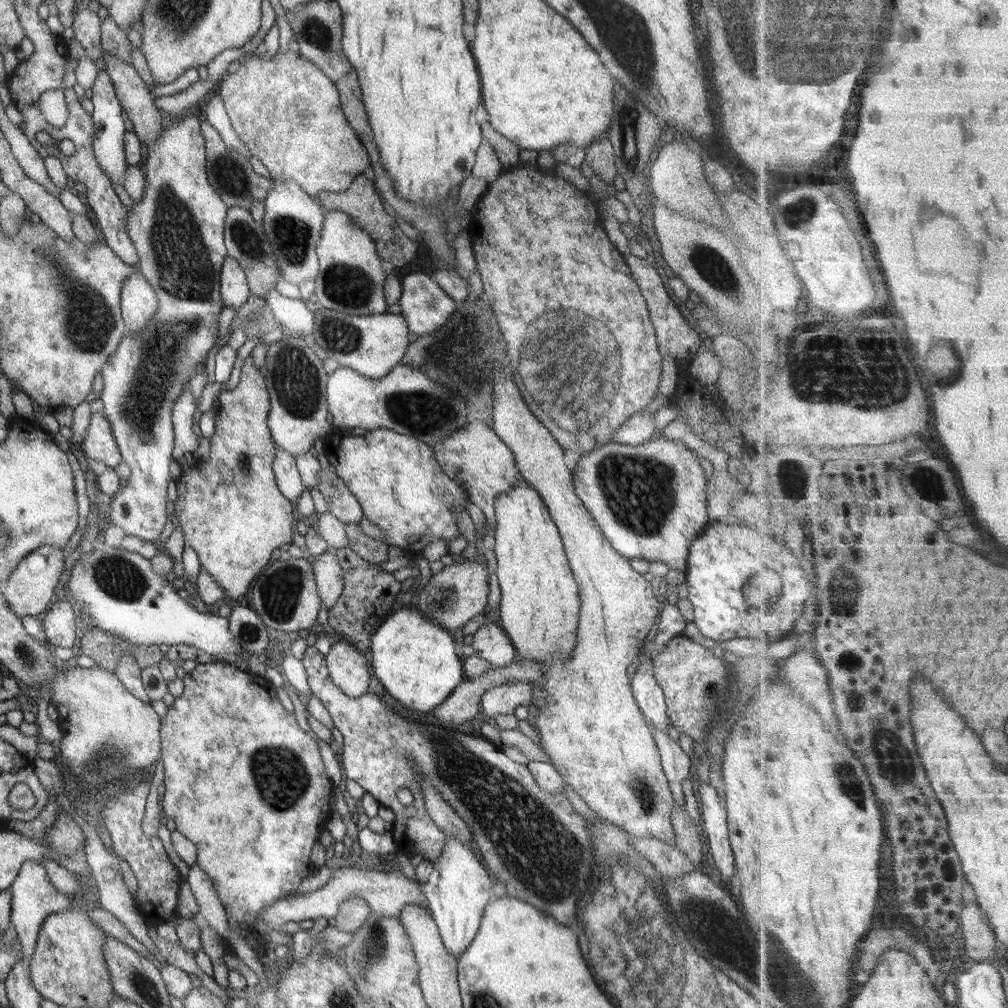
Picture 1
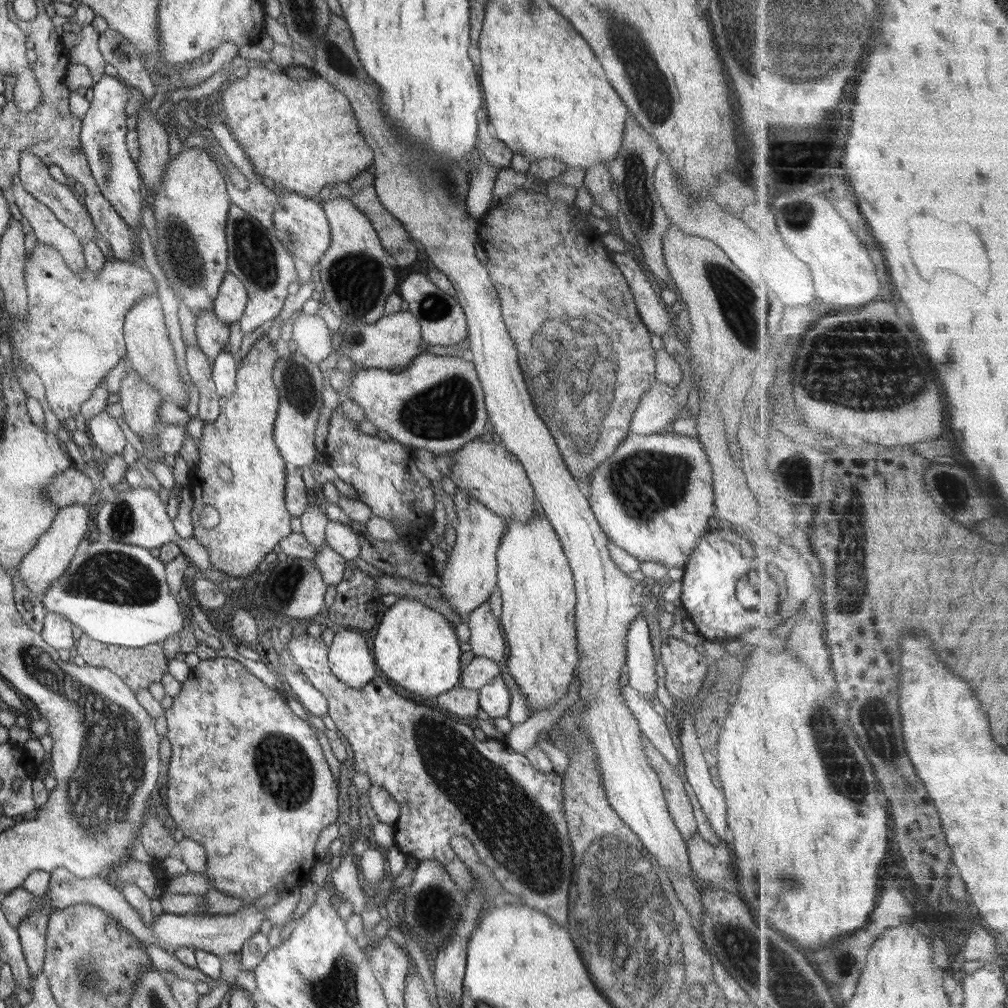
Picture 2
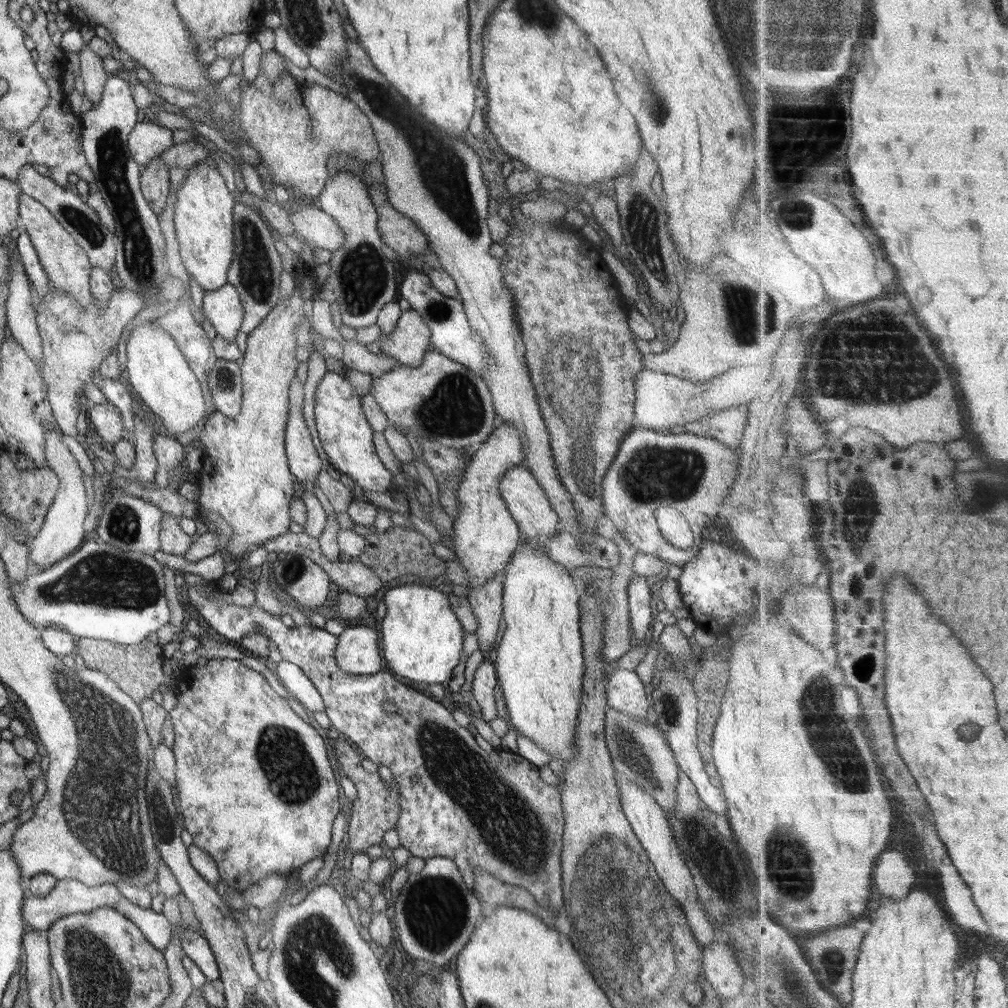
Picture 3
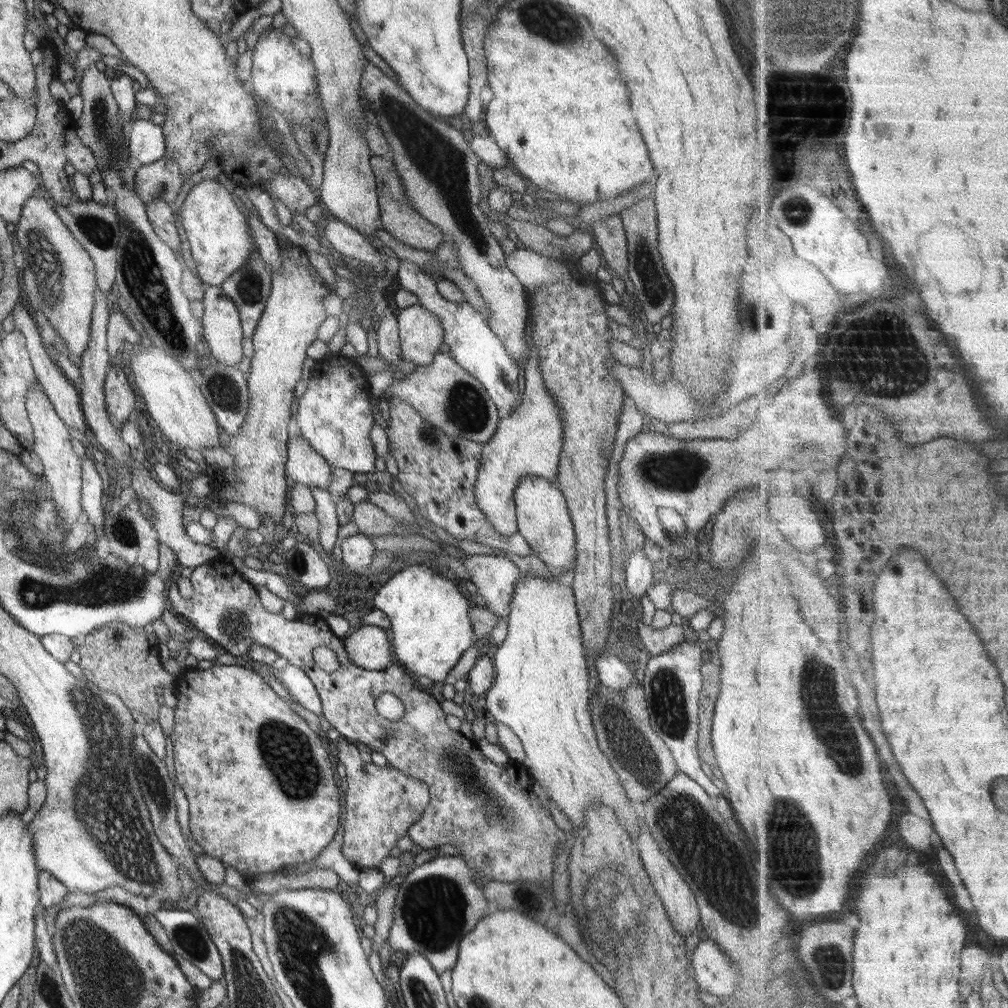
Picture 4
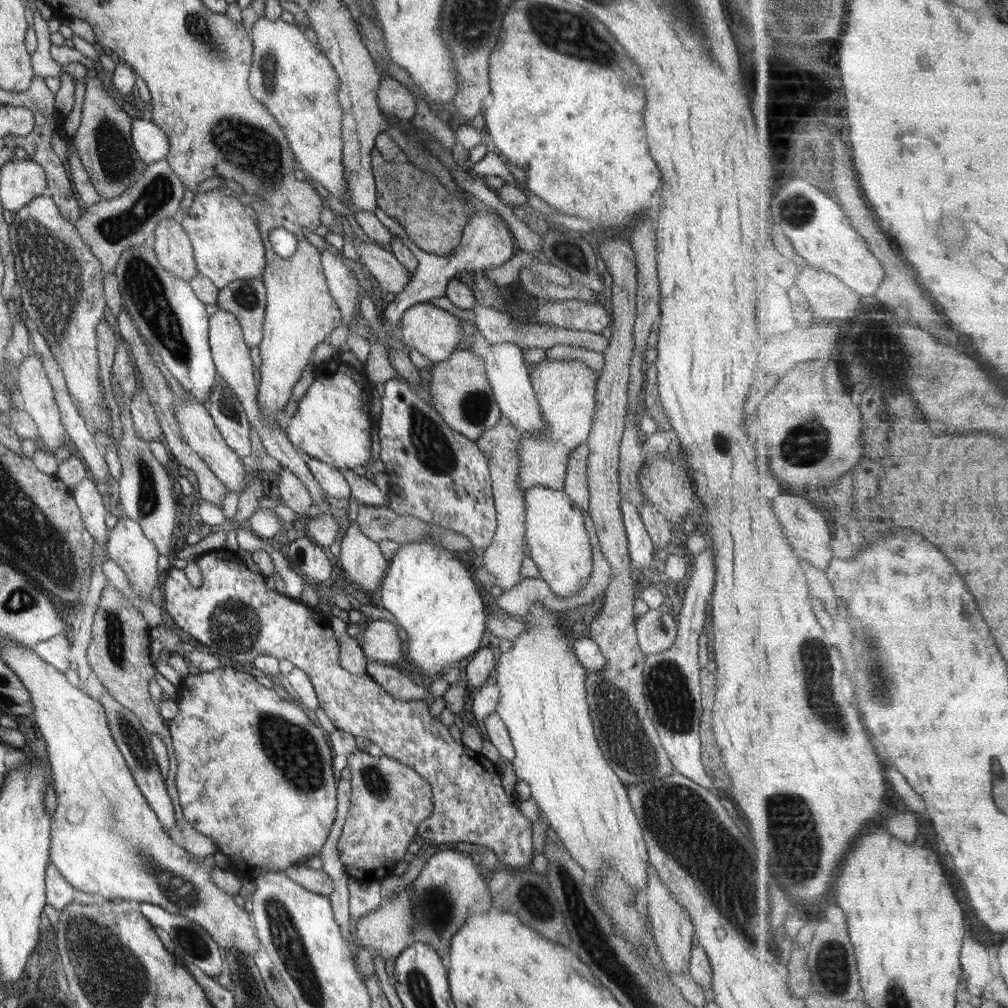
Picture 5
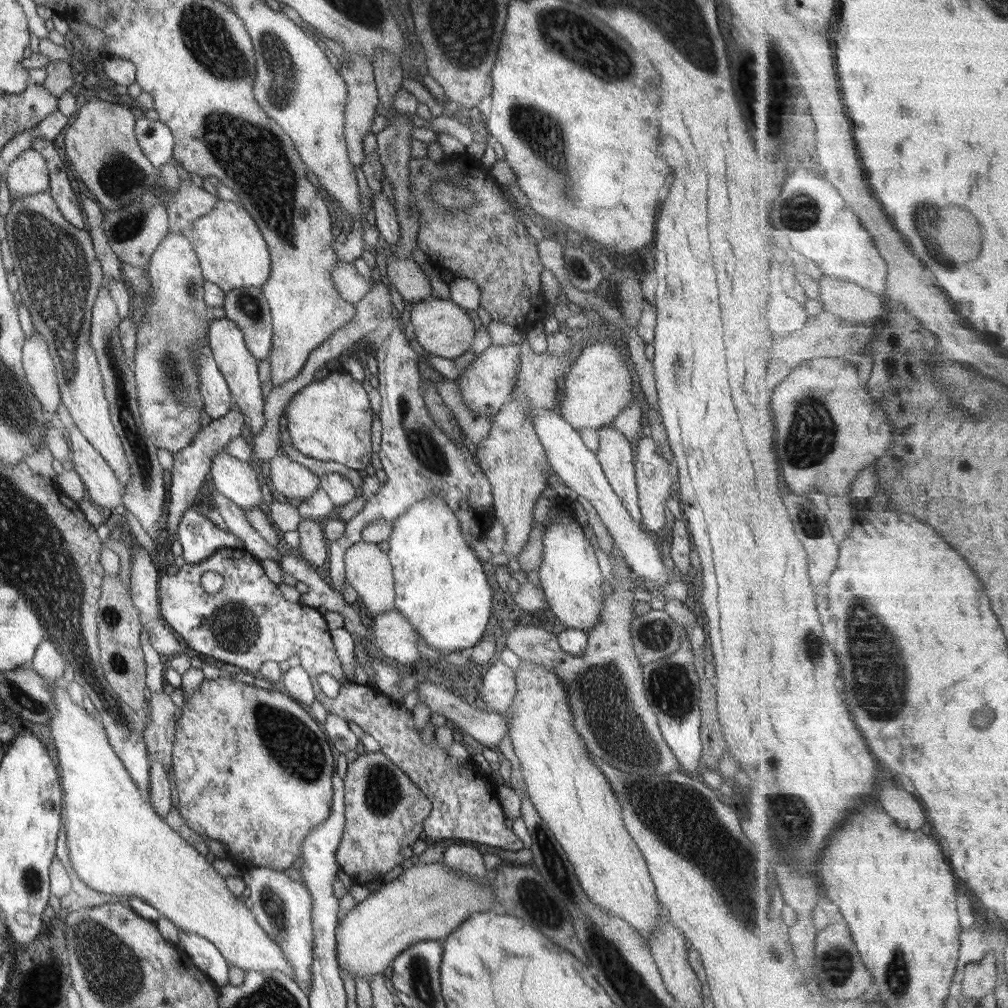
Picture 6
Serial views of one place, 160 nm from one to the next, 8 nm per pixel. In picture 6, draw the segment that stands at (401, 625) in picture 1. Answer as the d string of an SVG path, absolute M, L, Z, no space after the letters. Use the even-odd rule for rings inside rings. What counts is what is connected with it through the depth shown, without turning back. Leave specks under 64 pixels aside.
M427 496L392 520L391 534L386 541L389 544L386 555L394 580L395 610L411 623L425 644L442 655L456 650L467 652L475 646L484 635L483 630L489 618L491 587L486 583L487 578L470 547L470 541L465 540L461 532L457 517L441 500Z

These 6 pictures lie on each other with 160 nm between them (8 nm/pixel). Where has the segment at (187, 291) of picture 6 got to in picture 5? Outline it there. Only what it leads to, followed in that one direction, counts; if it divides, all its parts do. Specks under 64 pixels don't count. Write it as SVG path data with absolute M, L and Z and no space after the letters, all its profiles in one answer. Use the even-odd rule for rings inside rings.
M178 217L157 222L150 241L158 265L171 276L189 282L198 272L188 236L178 225ZM136 384L136 390L128 402L131 424L135 436L147 442L159 442L161 440L161 428L157 424L158 420L150 403L148 394L142 389L140 384Z

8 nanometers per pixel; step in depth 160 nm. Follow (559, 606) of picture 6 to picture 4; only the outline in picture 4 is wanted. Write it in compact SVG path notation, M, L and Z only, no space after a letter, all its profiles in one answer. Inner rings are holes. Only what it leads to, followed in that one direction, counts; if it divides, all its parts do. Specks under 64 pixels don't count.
M524 476L513 492L516 512L516 532L524 538L534 555L545 564L552 578L573 570L576 558L575 535L570 514L561 492L549 480L538 476Z

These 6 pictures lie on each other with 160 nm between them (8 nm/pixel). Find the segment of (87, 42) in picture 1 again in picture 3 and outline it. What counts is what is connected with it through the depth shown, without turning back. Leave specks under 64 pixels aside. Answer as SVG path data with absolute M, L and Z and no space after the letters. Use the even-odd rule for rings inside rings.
M84 44L79 52L80 76L85 91L83 98L89 100L91 107L95 108L101 100L103 85L109 78L109 74L103 71L101 59Z

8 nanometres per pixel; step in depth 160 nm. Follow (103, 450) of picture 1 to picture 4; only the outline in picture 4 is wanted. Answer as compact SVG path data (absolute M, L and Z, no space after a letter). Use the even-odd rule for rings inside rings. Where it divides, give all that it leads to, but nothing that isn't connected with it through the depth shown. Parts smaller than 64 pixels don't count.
M109 365L104 380L104 401L113 426L121 427L133 411L135 395L118 365Z

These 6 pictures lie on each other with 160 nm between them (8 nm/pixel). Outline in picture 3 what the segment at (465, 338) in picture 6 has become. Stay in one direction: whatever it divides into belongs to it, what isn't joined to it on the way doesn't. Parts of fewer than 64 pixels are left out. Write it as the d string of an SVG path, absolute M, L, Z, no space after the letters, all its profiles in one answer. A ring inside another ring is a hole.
M413 309L402 311L393 332L379 336L380 355L397 360L399 365L415 367L423 362L431 332Z

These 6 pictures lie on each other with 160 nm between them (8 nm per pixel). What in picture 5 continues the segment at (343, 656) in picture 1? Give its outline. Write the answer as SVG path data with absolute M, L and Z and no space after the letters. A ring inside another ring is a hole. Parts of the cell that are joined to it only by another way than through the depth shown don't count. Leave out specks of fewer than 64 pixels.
M386 619L372 621L358 639L366 662L391 665L401 658L401 640L397 628Z

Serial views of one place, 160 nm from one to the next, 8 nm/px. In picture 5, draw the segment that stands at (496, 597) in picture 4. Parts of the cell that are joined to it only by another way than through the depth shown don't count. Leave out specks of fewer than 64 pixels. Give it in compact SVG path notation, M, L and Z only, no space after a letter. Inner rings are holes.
M499 419L493 428L485 429L481 436L475 441L479 446L479 451L483 453L487 461L487 469L490 475L491 493L494 501L494 510L496 513L496 529L492 536L491 544L484 549L477 565L484 568L495 581L497 586L503 591L509 590L514 584L519 582L519 568L521 560L526 553L524 542L525 519L523 491L519 490L518 484L518 467L517 467L517 450L519 449L519 437L521 431L517 431L512 425L505 424Z

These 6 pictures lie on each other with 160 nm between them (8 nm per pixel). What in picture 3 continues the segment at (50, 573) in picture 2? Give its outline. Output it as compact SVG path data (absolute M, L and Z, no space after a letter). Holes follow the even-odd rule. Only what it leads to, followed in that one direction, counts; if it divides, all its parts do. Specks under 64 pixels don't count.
M45 429L45 436L43 436L43 457L45 457L45 463L49 471L53 472L53 475L58 480L57 492L53 496L51 505L49 506L47 513L45 513L44 521L39 532L36 533L35 538L29 540L31 543L31 549L27 560L31 565L31 570L37 571L45 568L49 568L55 564L55 562L61 561L75 551L75 548L79 548L83 531L83 520L87 516L87 502L85 498L85 488L83 487L83 474L75 462L75 458L71 456L71 452L68 452L67 447L61 440L62 436L55 434L55 432L47 432Z

